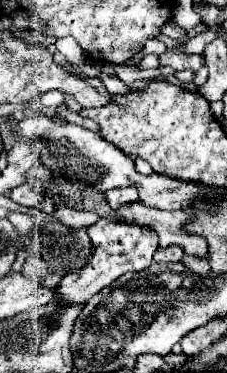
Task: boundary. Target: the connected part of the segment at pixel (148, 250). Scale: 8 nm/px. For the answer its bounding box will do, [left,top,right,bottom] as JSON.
[54,219,158,305]

